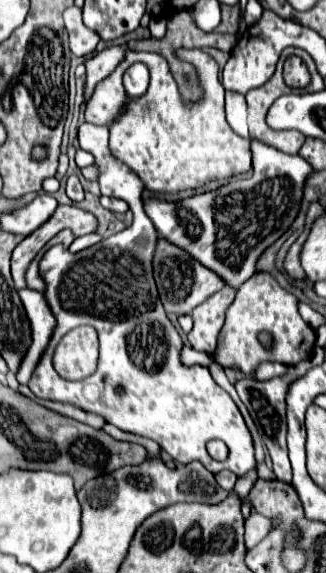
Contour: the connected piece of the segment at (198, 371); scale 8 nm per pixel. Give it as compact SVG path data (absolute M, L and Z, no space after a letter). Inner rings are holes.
M84 122L78 129L79 146L92 152L100 166L98 184L101 194L128 202L134 212L134 222L126 230L88 250L70 254L62 246L52 246L40 260L40 272L46 280L44 296L58 324L28 386L38 398L72 402L78 408L104 416L106 422L126 432L156 440L160 448L180 464L200 460L214 474L226 468L242 476L254 468L250 430L232 398L214 382L206 366L186 366L180 362L184 342L162 308L152 276L158 232L142 206L142 180L110 156L108 132L108 126L92 126ZM82 324L90 324L98 330L98 370L84 380L68 382L54 370L52 354L62 336ZM116 386L124 386L126 392L118 396L114 392ZM212 438L218 438L228 446L230 456L226 462L216 462L206 452L206 442Z

